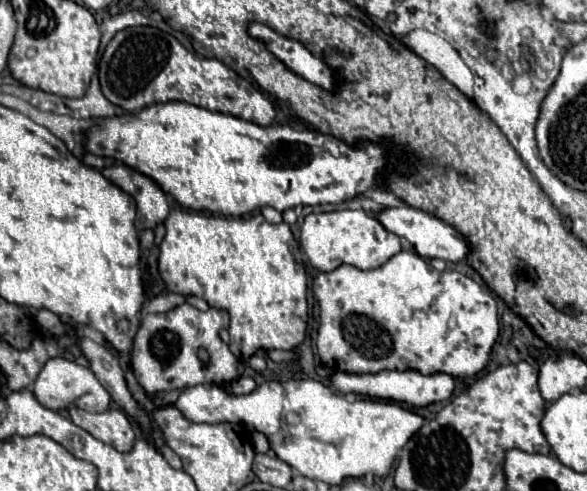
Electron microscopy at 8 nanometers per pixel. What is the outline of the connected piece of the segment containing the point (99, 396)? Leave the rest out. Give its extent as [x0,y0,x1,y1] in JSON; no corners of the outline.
[32,358,110,412]

